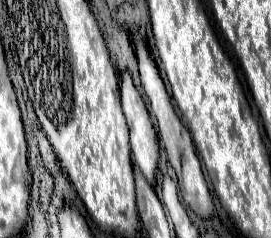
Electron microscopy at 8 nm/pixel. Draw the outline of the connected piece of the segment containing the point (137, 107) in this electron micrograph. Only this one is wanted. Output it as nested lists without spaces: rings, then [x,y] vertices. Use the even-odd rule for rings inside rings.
[[[128,70],[120,74],[120,94],[122,94],[122,110],[130,126],[130,148],[134,164],[142,170],[146,180],[154,184],[158,164],[158,134]]]

